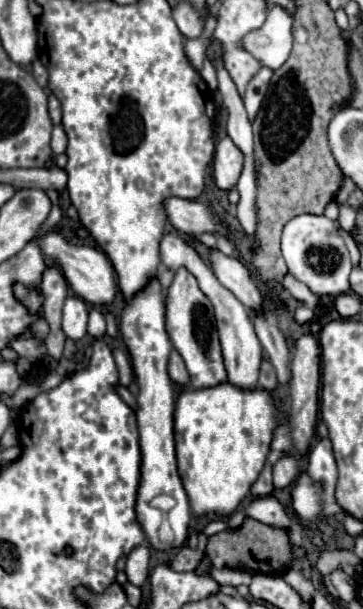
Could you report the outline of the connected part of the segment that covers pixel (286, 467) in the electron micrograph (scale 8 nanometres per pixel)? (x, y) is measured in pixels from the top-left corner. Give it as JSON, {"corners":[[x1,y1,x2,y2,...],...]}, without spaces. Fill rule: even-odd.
{"corners":[[283,457,273,465,273,485,275,485,275,489,291,487,295,477,297,477,295,457]]}

